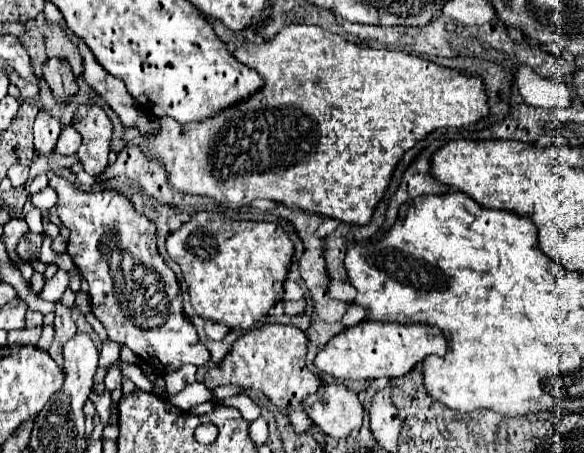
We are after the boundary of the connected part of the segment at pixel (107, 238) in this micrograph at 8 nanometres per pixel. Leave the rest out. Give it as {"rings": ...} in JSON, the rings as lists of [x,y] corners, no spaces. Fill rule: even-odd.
{"rings":[[[56,174],[50,176],[50,186],[58,192],[58,216],[70,228],[68,254],[90,286],[92,314],[104,324],[108,336],[124,340],[136,356],[150,360],[164,374],[184,364],[206,364],[210,352],[200,344],[194,324],[184,318],[180,286],[156,248],[156,226],[136,214],[130,200],[114,190],[88,192]]]}

